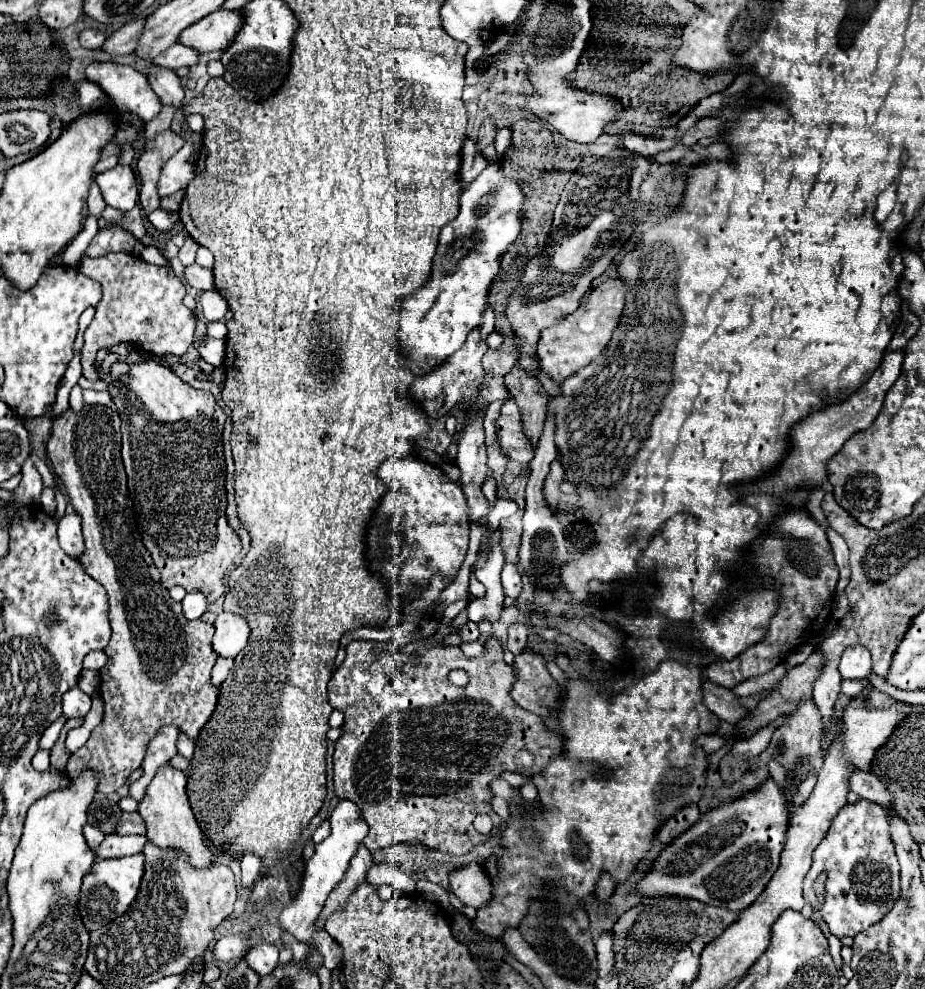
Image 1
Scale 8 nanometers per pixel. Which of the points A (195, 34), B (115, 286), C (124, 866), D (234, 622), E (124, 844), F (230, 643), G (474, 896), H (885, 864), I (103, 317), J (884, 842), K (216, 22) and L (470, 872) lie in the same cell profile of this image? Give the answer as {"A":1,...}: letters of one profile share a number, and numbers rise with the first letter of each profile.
{"A":1,"B":2,"C":3,"D":4,"E":5,"F":4,"G":6,"H":7,"I":2,"J":7,"K":1,"L":6}

